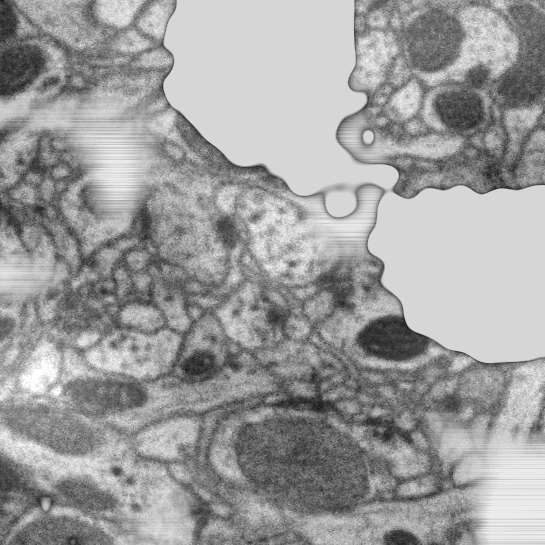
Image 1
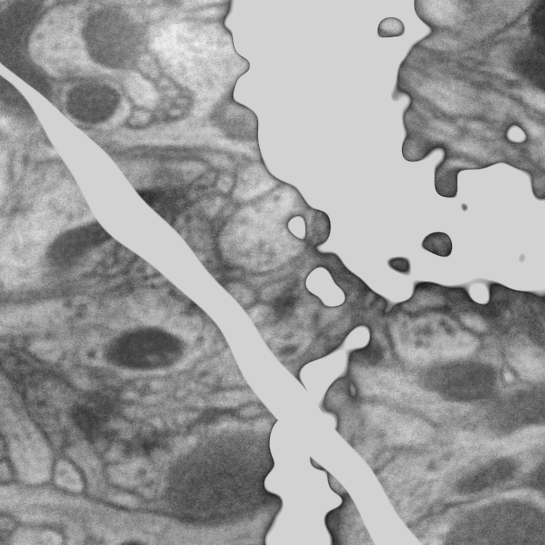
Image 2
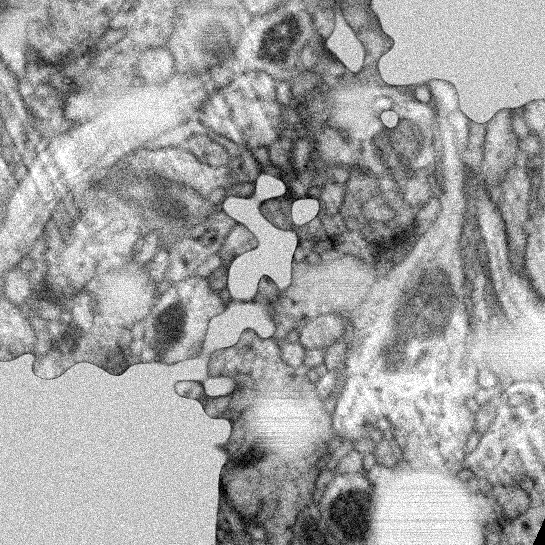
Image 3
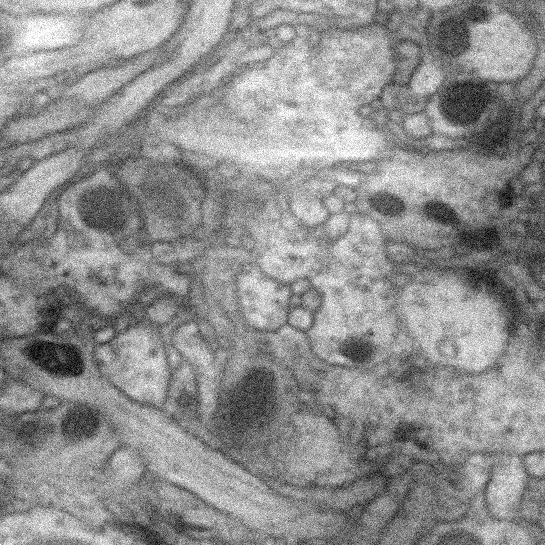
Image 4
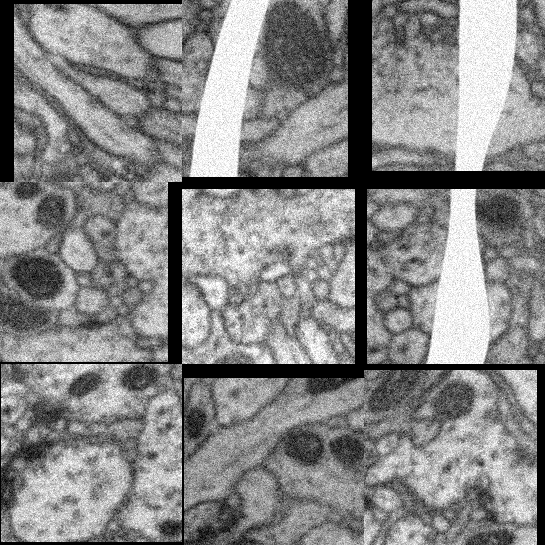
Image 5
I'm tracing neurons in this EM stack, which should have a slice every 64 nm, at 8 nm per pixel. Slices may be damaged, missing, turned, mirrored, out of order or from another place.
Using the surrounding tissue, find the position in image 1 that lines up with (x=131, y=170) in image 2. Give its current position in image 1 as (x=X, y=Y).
(x=428, y=182)

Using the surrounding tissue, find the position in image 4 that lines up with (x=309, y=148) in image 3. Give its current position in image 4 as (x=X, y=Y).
(x=144, y=288)

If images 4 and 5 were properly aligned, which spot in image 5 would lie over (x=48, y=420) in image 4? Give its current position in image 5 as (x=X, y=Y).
(x=337, y=438)

